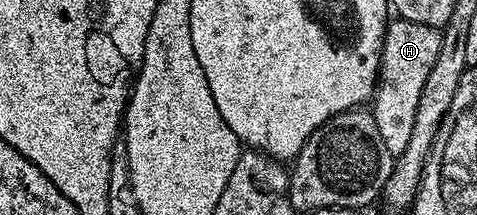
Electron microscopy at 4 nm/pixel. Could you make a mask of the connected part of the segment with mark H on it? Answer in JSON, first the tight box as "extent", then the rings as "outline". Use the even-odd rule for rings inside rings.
{"extent":[373,19,442,156],"outline":[[[392,19],[387,25],[383,39],[383,57],[379,67],[379,83],[375,85],[373,97],[373,115],[377,122],[377,131],[385,138],[385,147],[391,156],[405,154],[409,138],[413,135],[413,122],[417,119],[417,102],[421,98],[421,89],[429,79],[429,70],[441,54],[442,31],[421,22]]]}

